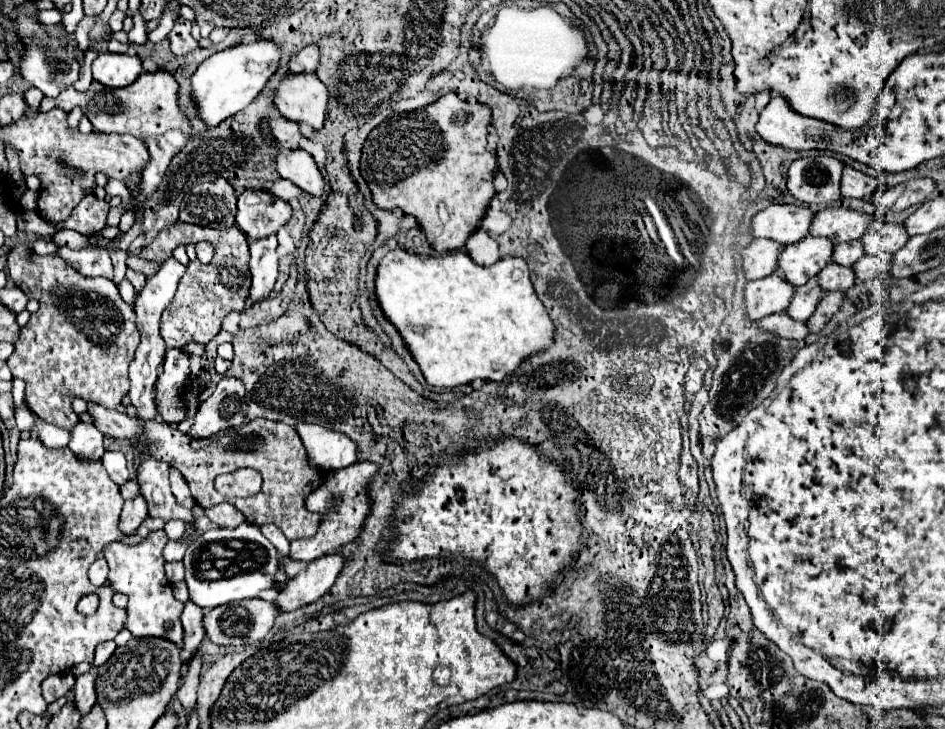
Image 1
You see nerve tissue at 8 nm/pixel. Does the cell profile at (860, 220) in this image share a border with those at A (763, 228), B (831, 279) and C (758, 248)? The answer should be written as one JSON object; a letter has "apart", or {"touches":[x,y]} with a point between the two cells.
{"A":{"touches":[811,222]},"B":"apart","C":"apart"}

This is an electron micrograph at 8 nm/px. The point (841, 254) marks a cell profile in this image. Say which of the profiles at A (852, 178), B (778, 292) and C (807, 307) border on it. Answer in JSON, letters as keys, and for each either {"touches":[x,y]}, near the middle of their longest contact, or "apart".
{"A":"apart","B":"apart","C":"apart"}

